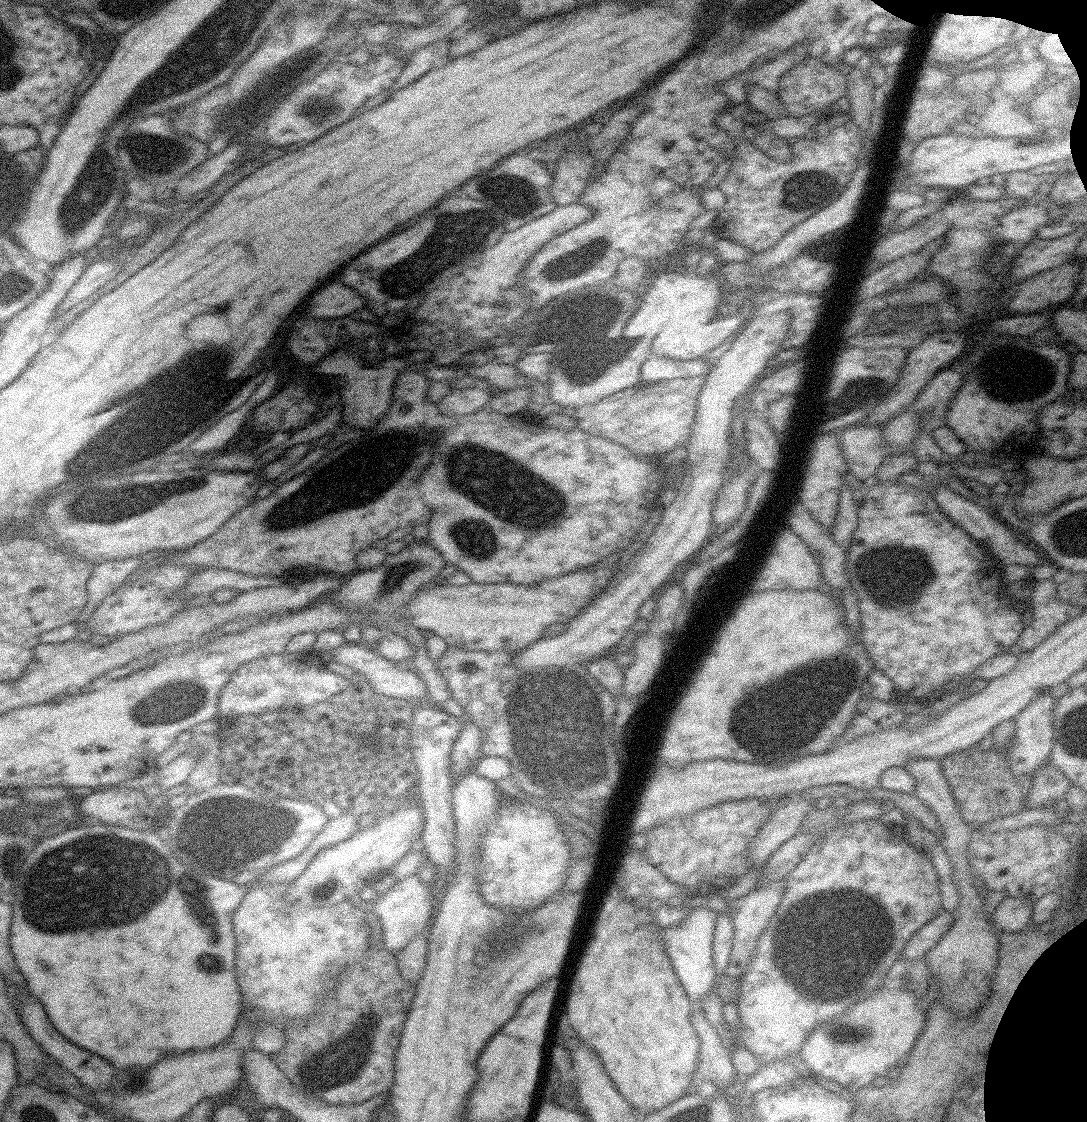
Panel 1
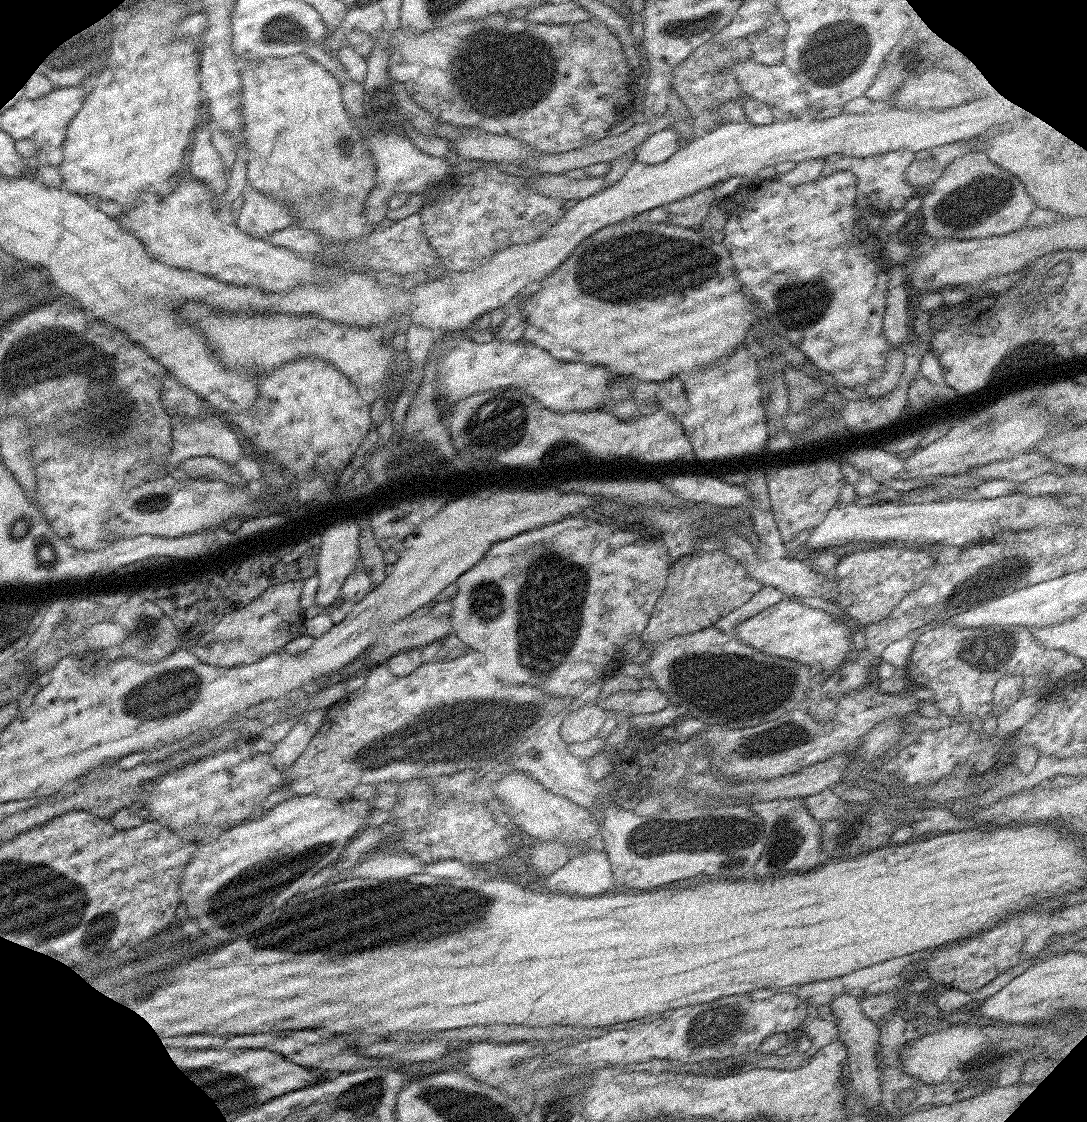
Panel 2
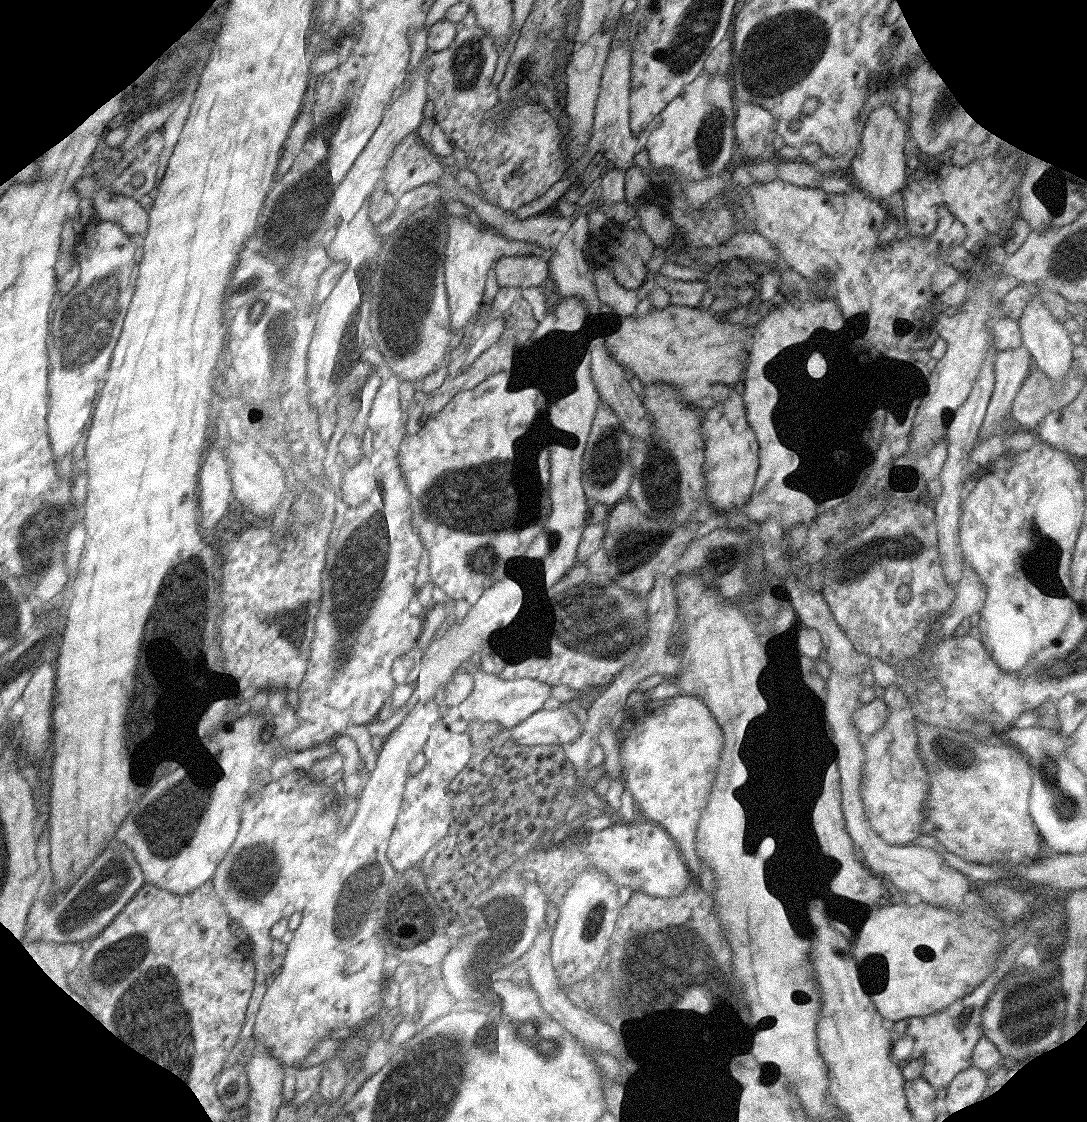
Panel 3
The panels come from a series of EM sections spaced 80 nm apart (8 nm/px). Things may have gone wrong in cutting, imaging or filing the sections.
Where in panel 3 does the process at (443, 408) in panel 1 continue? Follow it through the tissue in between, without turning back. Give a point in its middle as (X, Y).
(359, 483)

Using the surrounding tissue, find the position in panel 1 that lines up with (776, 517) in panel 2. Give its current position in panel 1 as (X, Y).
(769, 421)

